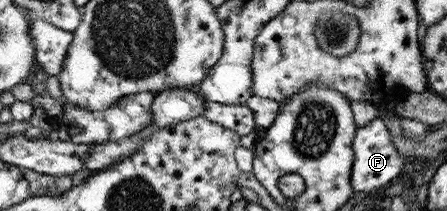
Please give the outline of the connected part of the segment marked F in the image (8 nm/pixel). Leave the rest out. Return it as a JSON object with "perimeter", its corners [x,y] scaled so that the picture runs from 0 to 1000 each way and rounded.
{"perimeter":[[[846,550],[796,626],[796,815],[785,815],[785,872],[796,872],[796,910],[839,919],[890,834],[908,744],[879,687],[866,588]]]}

